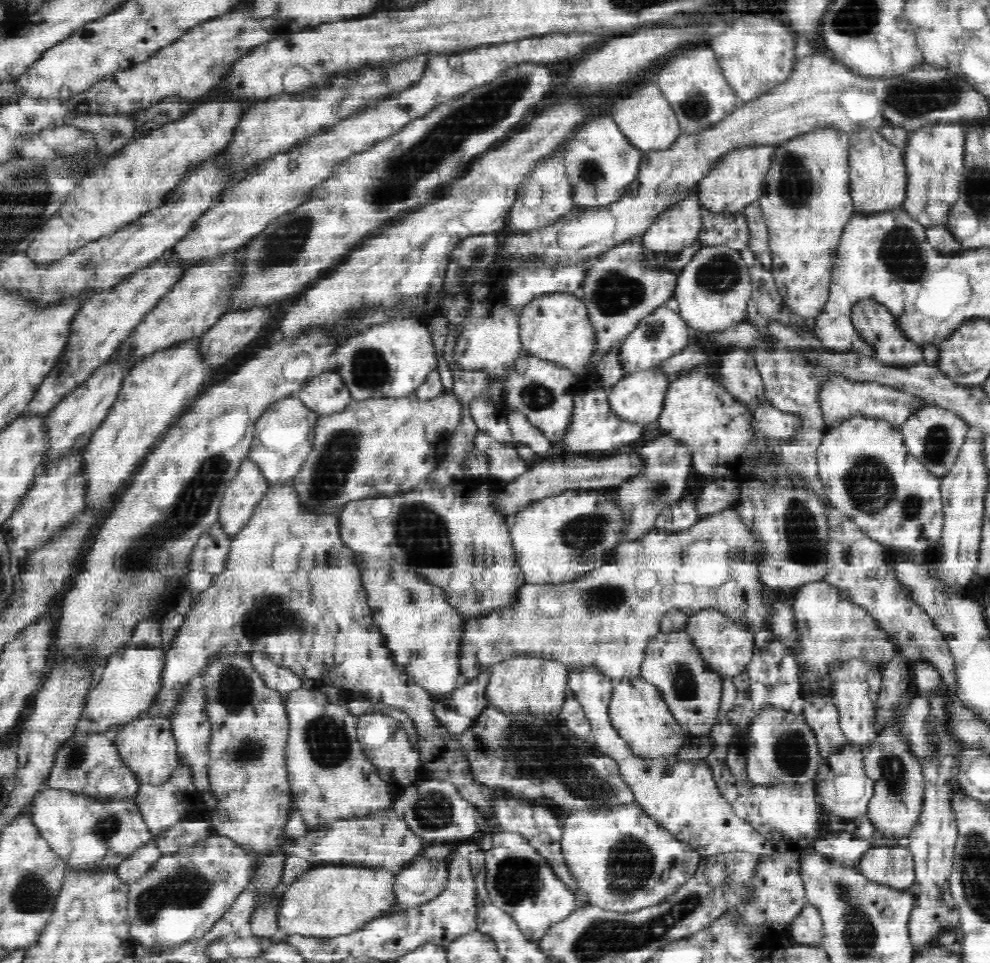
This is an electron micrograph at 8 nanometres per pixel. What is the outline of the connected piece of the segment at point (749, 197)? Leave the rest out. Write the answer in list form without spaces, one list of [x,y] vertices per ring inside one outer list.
[[[748,144],[724,152],[710,173],[698,183],[696,191],[703,206],[712,212],[736,212],[758,201],[776,149],[774,144]]]

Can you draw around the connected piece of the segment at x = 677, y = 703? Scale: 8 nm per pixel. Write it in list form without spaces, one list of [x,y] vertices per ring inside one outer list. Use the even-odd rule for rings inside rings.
[[[686,624],[676,631],[660,631],[648,643],[640,673],[652,684],[658,685],[672,715],[679,720],[680,726],[690,738],[710,733],[710,728],[718,722],[724,676],[704,660],[701,650],[687,631]]]

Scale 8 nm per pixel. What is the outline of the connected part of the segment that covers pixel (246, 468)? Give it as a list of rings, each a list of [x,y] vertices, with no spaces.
[[[246,456],[227,490],[219,512],[220,524],[231,536],[248,522],[254,508],[268,491],[269,480],[260,465]]]

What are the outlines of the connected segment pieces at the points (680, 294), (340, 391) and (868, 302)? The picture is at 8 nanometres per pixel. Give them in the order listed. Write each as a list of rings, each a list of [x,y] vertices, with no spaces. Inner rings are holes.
[[[724,244],[702,247],[679,272],[675,298],[680,316],[694,333],[722,334],[745,321],[753,293],[749,266],[742,252]]]
[[[332,367],[310,376],[296,393],[308,408],[320,415],[342,412],[353,399],[343,376]]]
[[[872,299],[861,300],[852,307],[851,319],[860,336],[863,336],[864,340],[870,340],[876,344],[874,358],[879,358],[884,364],[910,365],[923,360],[922,347],[910,343],[908,339],[900,336],[900,331],[896,330],[896,323],[893,322],[892,314],[883,304]]]

